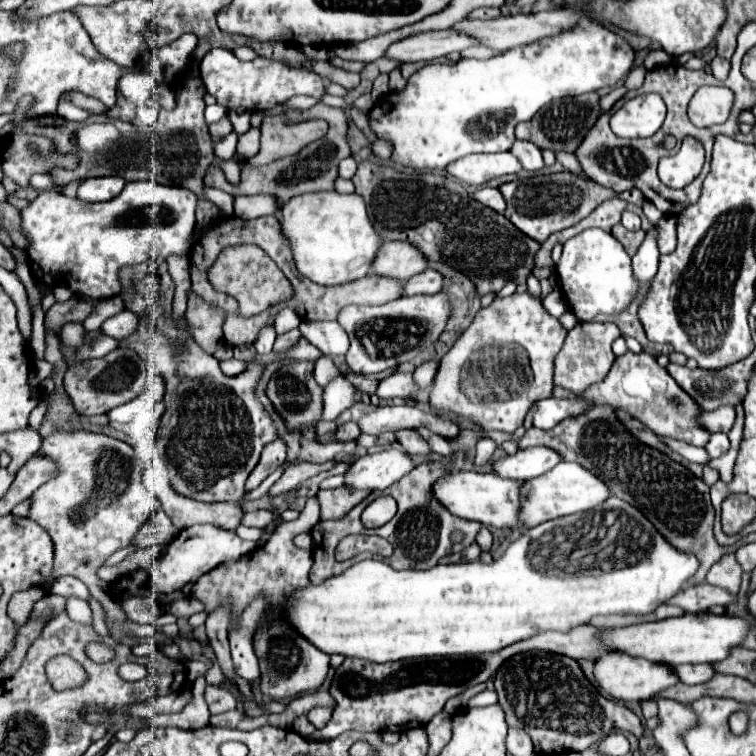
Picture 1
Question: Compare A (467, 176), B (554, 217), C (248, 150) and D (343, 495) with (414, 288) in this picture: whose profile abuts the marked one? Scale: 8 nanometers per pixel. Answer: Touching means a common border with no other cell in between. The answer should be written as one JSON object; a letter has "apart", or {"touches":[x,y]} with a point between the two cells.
{"A":"apart","B":"apart","C":"apart","D":"apart"}

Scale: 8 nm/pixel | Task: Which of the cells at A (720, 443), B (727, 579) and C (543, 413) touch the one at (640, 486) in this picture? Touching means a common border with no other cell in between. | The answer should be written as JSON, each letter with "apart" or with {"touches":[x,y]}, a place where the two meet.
{"A":"apart","B":{"touches":[715,563]},"C":{"touches":[559,422]}}

